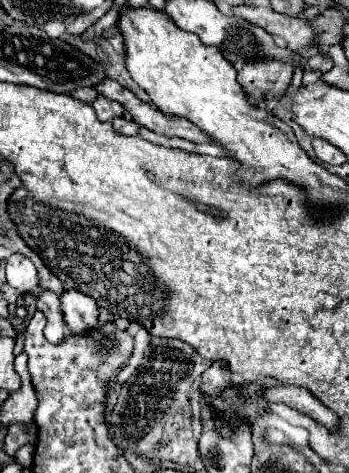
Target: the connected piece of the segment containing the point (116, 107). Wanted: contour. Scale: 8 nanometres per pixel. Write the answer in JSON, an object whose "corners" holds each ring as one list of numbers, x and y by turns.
{"corners":[[98,96,96,100,94,100,94,110,96,110,96,116,98,116,98,120,102,120,102,122,106,122,106,120,112,120,114,116,118,116,118,114,122,114,124,112,124,108,122,108,122,104,120,102,114,102,114,100,108,100,108,98,104,98,104,96]]}

